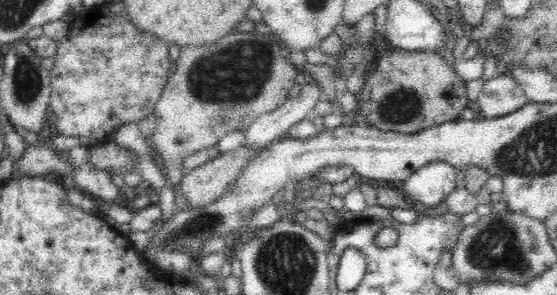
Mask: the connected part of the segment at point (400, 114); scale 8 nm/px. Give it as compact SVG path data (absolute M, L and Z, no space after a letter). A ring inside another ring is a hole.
M401 49L387 51L377 61L376 70L366 77L358 94L359 108L366 125L381 131L393 130L402 134L417 133L422 129L462 119L461 112L467 105L466 82L455 73L451 63L446 63L442 53L422 53Z

